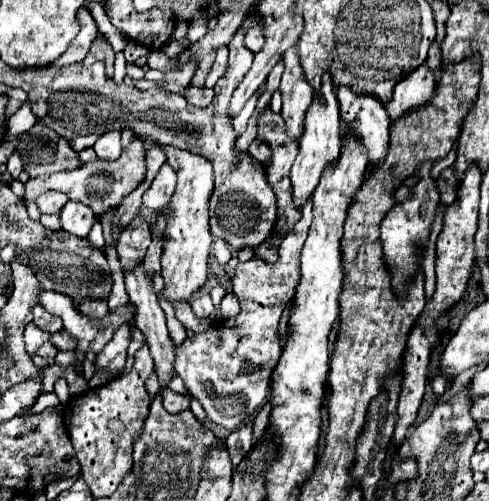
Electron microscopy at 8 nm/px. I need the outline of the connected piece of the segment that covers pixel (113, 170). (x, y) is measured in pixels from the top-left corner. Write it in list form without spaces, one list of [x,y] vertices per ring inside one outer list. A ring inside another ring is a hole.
[[[134,137],[132,143],[122,149],[122,155],[116,161],[100,161],[100,159],[94,159],[90,163],[80,165],[74,171],[46,173],[46,175],[28,179],[26,181],[24,199],[26,201],[36,201],[40,193],[46,193],[46,191],[52,191],[54,189],[54,191],[66,193],[70,201],[80,201],[80,203],[88,205],[96,213],[96,217],[104,217],[106,213],[114,211],[120,205],[120,201],[128,193],[132,193],[144,181],[144,177],[146,177],[146,149],[142,145],[142,139]]]

